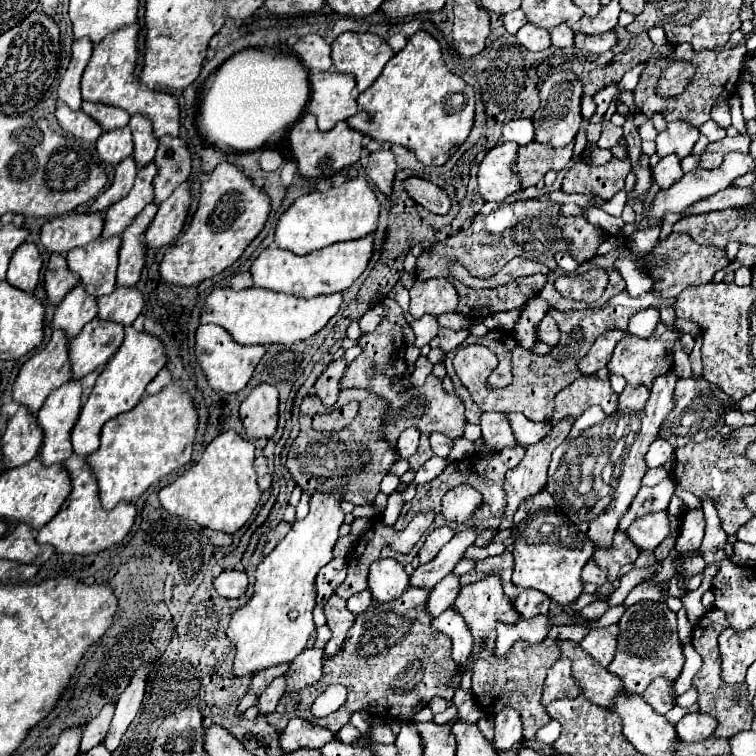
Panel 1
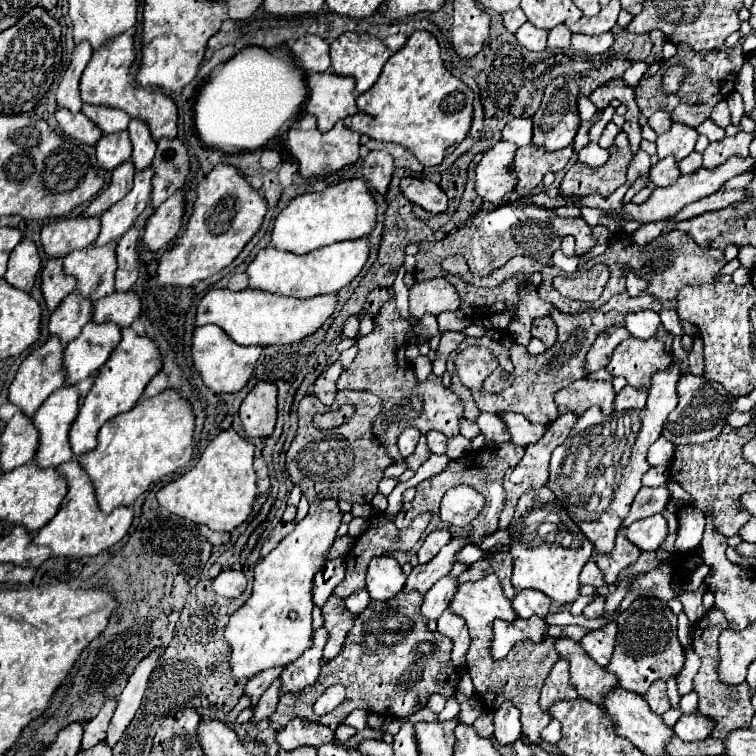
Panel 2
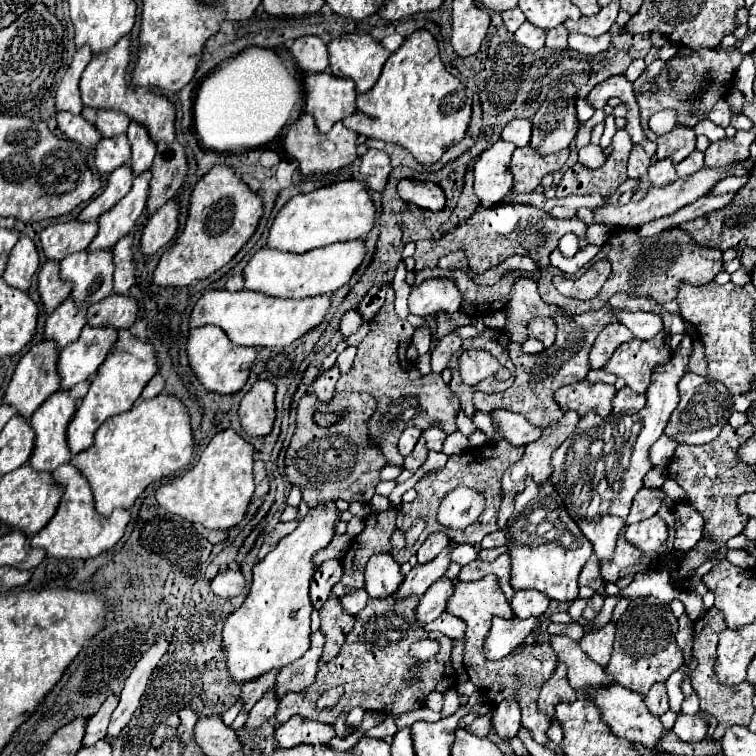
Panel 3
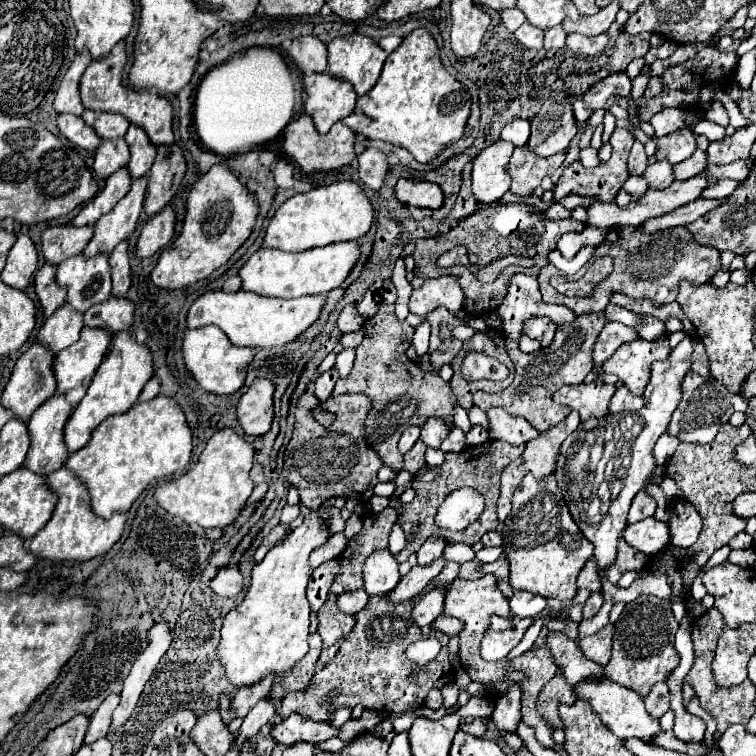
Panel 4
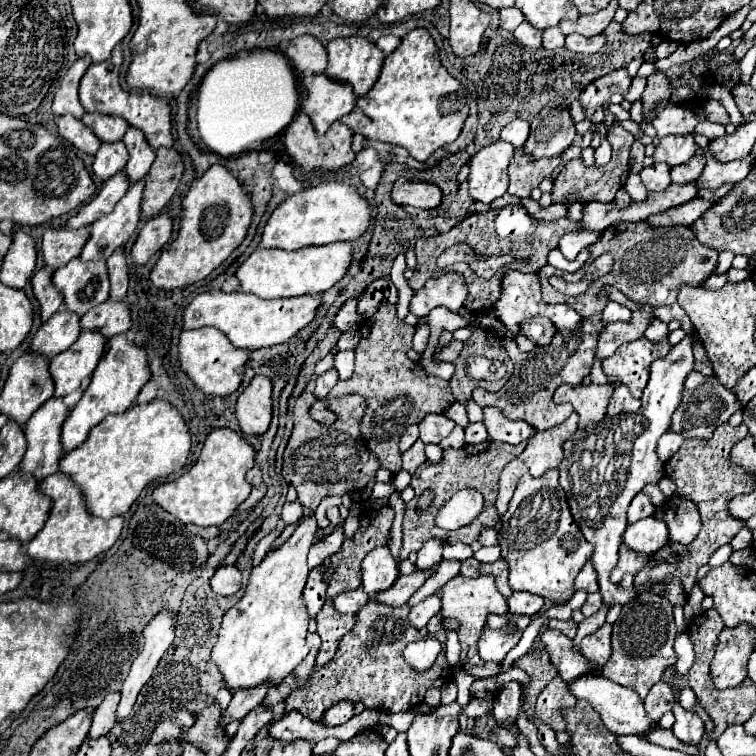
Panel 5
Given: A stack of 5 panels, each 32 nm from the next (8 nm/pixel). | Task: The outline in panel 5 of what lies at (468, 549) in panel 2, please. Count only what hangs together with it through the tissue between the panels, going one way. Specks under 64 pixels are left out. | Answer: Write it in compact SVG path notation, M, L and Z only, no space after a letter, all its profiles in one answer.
M456 542L454 544L445 544L443 549L442 557L444 559L457 559L461 562L473 557L473 550L470 546L467 546L461 542Z

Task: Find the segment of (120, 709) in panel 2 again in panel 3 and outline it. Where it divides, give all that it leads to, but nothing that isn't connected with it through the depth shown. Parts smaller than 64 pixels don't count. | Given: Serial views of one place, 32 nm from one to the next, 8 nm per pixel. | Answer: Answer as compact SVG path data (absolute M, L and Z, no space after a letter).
M162 634L158 636L158 642L138 660L138 664L134 666L132 674L128 676L126 680L126 686L122 690L122 694L118 696L118 708L114 710L112 714L112 720L110 720L110 726L108 726L108 740L116 740L118 734L122 732L122 728L130 722L132 714L136 712L138 704L140 704L140 698L144 694L144 688L146 688L146 682L152 674L152 670L156 668L158 660L166 654L168 650L168 642L162 638Z

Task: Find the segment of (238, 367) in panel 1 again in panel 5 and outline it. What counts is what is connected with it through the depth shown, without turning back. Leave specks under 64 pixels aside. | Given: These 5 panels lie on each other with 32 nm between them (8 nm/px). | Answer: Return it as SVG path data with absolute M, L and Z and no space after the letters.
M200 328L200 330L186 330L180 336L180 364L182 370L190 376L190 380L206 394L226 396L238 390L244 378L244 366L250 358L250 350L236 348L224 336L224 332L216 332L216 328Z

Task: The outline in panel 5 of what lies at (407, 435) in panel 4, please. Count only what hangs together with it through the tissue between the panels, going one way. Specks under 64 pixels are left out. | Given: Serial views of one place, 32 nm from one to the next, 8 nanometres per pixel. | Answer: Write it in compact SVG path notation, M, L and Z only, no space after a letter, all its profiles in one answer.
M410 426L400 438L400 452L406 452L418 440L418 426Z

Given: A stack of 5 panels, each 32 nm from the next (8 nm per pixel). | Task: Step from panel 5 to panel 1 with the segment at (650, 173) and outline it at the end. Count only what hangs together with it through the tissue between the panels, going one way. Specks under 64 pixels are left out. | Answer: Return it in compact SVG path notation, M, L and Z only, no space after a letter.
M674 154L662 158L652 170L654 170L654 182L664 190L670 188L672 184L676 184L684 176L682 166L680 166L680 158L676 158Z

